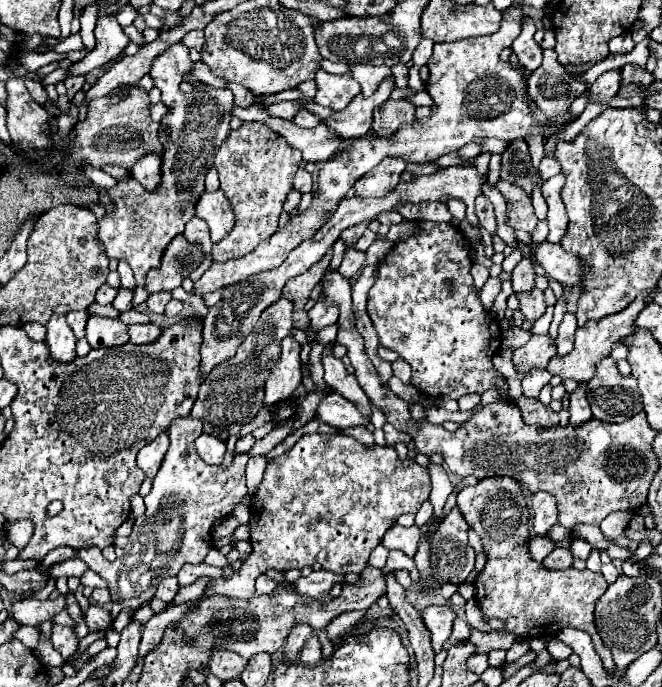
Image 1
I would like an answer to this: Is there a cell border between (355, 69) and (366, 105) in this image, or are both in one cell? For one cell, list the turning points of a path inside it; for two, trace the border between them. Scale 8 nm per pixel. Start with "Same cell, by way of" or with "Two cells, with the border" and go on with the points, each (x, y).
Two cells, with the border (361, 93), (365, 97), (371, 96), (376, 91), (376, 88), (379, 88), (379, 85), (383, 83), (383, 79), (387, 79), (387, 77), (392, 75)

